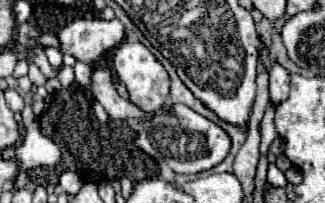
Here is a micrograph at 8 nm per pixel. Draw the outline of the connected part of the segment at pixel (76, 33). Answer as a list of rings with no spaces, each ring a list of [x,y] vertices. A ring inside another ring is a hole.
[[[80,19],[58,33],[58,51],[78,61],[94,63],[104,51],[124,41],[124,25],[118,19]]]

